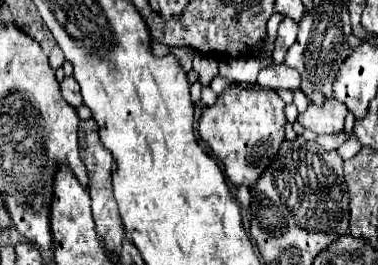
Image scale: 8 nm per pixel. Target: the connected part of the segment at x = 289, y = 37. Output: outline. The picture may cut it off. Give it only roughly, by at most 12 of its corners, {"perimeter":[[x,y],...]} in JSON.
{"perimeter":[[283,17],[279,23],[273,61],[283,63],[295,43],[297,21]]}

